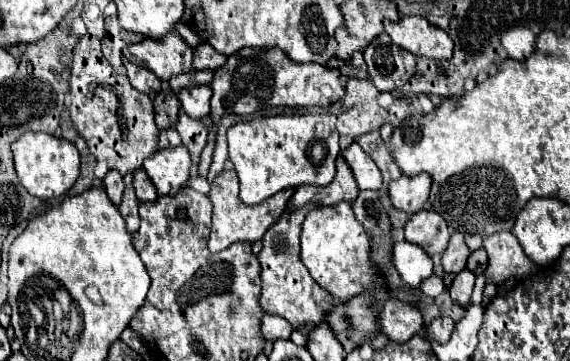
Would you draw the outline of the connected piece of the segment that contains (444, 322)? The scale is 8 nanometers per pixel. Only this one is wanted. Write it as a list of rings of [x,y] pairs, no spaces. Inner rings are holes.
[[[441,316],[441,318],[435,318],[429,326],[425,326],[425,334],[429,340],[437,340],[443,344],[451,338],[453,326],[455,326],[455,322],[449,316]]]

